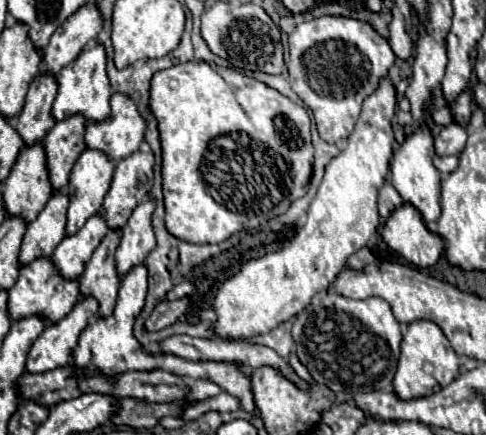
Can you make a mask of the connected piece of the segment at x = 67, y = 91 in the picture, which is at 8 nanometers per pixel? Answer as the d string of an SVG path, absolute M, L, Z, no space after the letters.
M90 45L86 47L78 59L64 67L58 77L58 95L52 107L52 117L56 121L62 121L70 115L82 115L88 121L102 121L106 119L106 115L110 115L110 83L108 83L108 75L106 75L106 53L102 45Z

